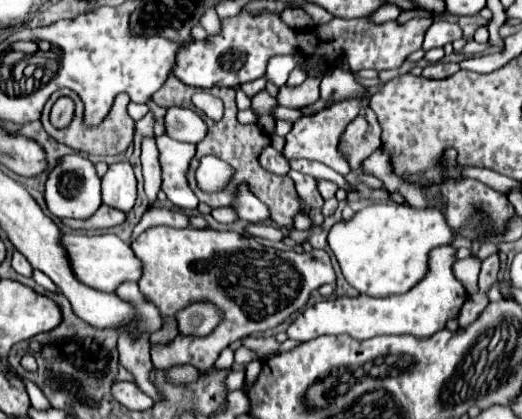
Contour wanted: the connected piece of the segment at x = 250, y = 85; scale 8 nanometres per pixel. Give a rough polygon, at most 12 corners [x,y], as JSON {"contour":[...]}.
{"contour":[[265,78],[241,84],[239,88],[249,96],[265,90]]}

